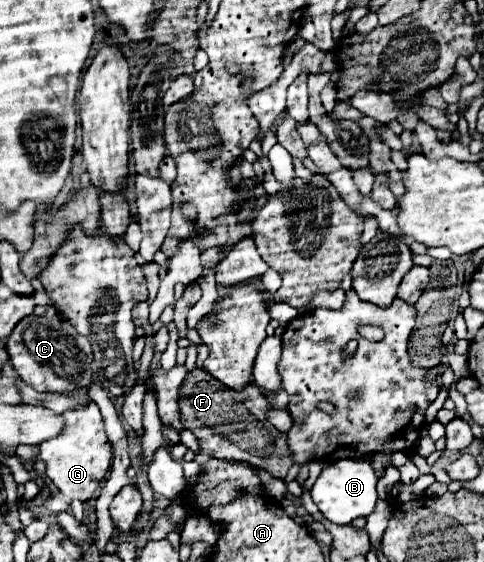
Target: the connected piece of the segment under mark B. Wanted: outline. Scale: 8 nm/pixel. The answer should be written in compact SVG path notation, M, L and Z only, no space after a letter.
M346 458L346 460L334 460L326 462L320 476L316 478L310 496L320 508L320 512L334 524L350 524L358 516L368 516L378 500L376 494L376 474L366 460Z

